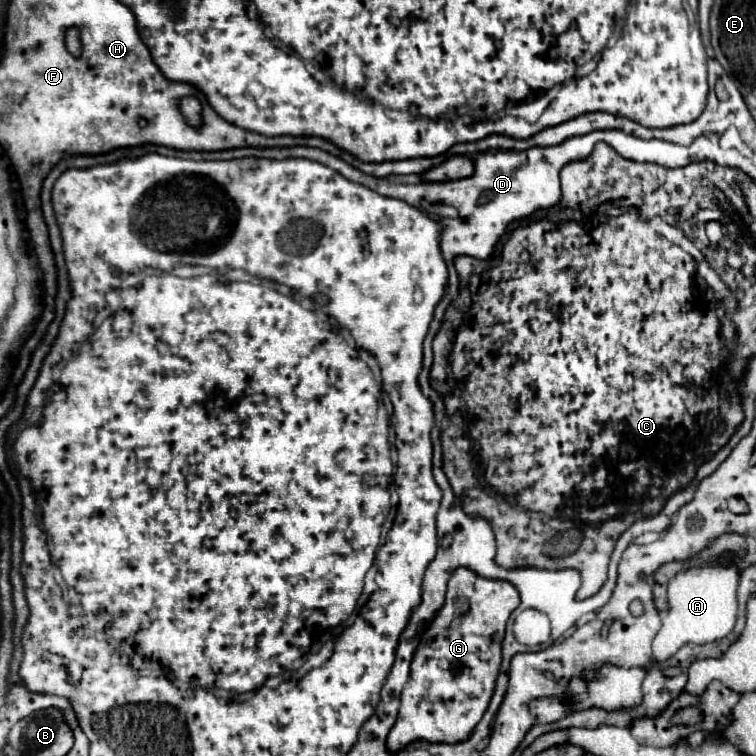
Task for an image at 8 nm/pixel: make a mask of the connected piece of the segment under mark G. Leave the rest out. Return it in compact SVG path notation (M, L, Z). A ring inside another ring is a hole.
M456 568L448 580L448 592L446 592L446 604L436 614L430 628L422 634L420 646L414 654L412 666L410 666L410 680L402 690L402 702L400 712L394 728L388 734L388 748L400 750L406 744L414 740L428 740L428 742L462 742L468 738L468 734L474 730L474 726L480 722L484 710L488 708L488 702L494 692L494 684L500 670L500 646L504 640L504 628L506 622L520 604L520 594L514 588L514 584L506 580L488 580L480 578L470 568ZM462 604L468 604L468 610L460 616L460 626L452 626L452 618L456 610Z

